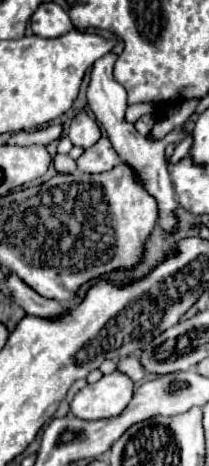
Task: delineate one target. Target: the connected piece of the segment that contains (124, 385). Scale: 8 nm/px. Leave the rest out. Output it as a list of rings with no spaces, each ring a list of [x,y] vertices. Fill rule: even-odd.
[[[121,372],[103,376],[99,382],[85,386],[71,402],[71,412],[81,420],[103,420],[123,412],[133,396],[133,382]]]

